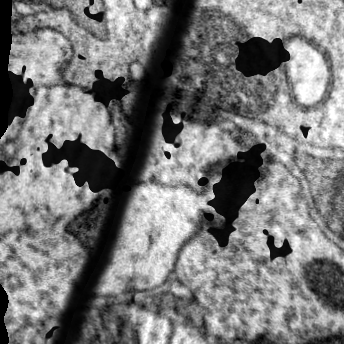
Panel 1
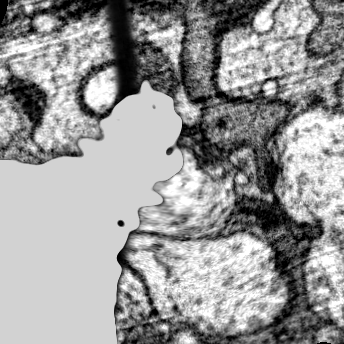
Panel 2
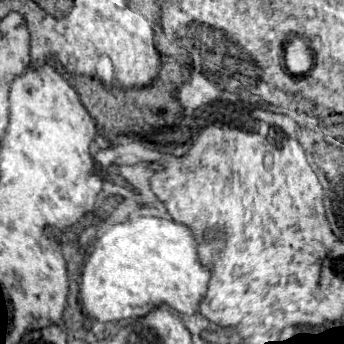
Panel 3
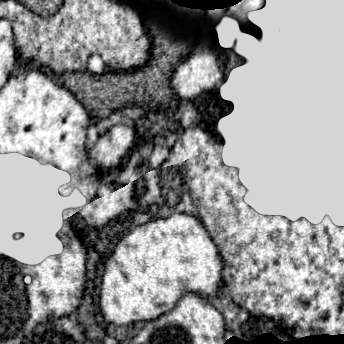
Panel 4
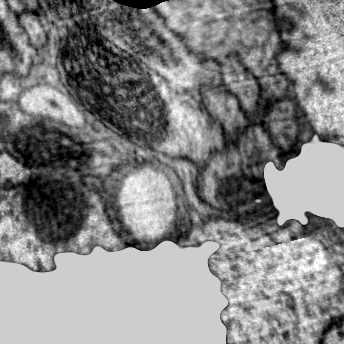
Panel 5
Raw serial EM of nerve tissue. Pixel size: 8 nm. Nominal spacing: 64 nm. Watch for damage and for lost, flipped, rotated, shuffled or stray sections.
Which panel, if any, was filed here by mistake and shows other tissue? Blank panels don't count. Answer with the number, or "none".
5

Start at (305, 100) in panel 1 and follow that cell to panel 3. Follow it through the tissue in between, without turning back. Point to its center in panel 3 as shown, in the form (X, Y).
(298, 55)

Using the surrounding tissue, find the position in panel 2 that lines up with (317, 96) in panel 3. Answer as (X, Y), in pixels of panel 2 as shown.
(74, 129)

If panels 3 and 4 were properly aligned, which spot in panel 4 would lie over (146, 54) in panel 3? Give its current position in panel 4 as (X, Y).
(138, 42)

